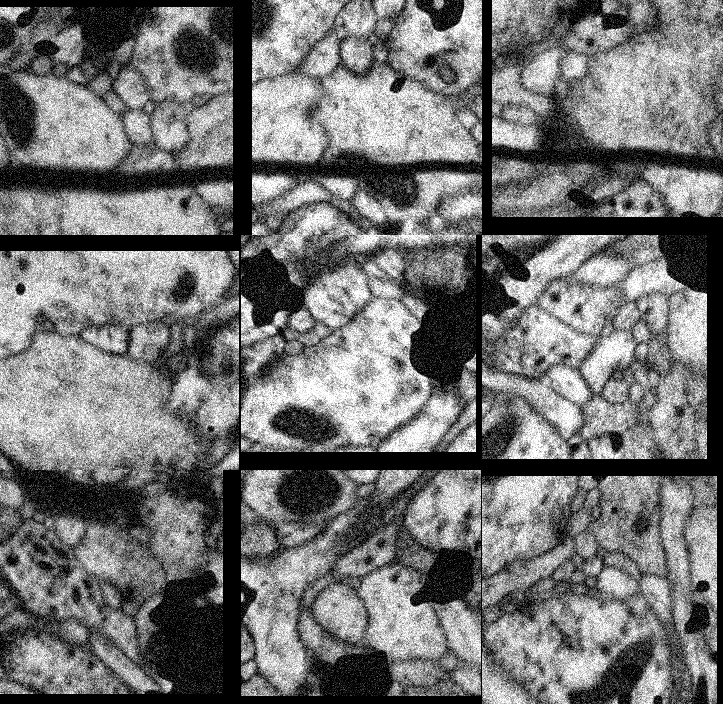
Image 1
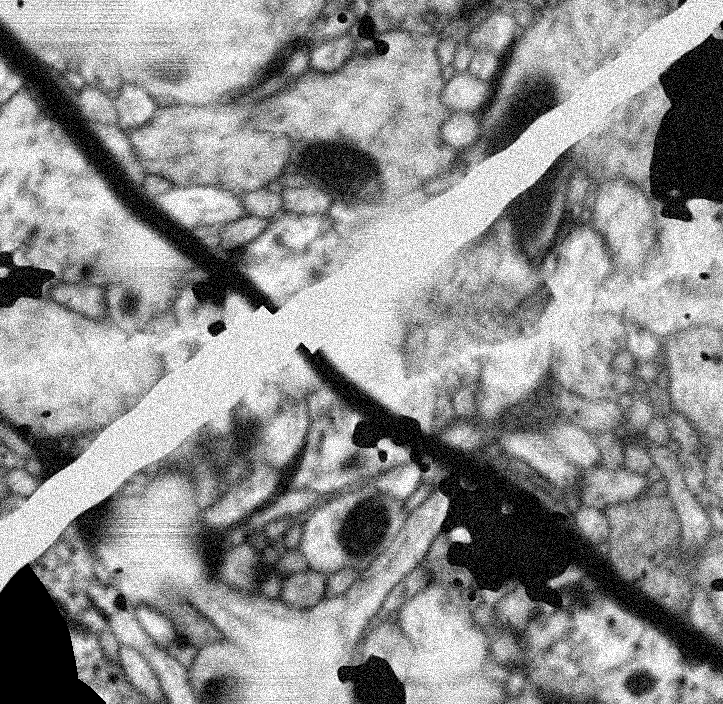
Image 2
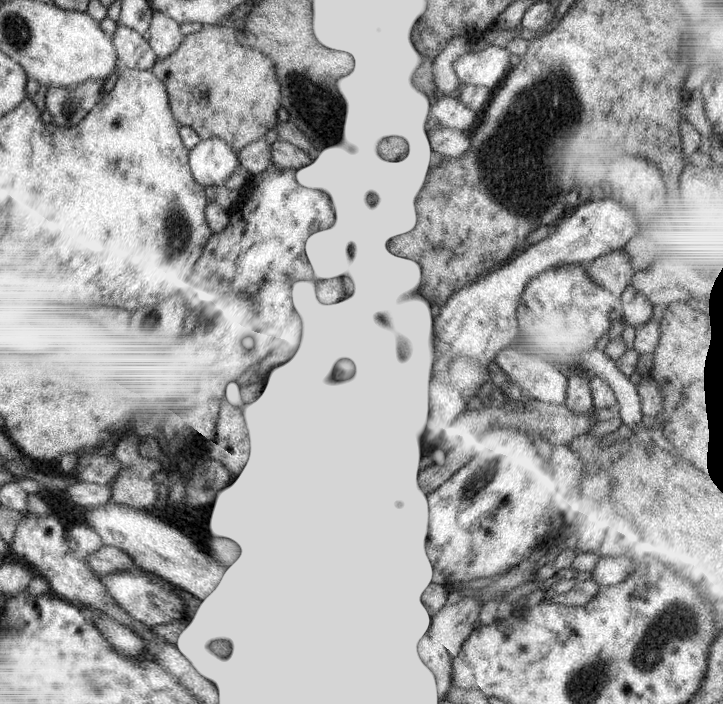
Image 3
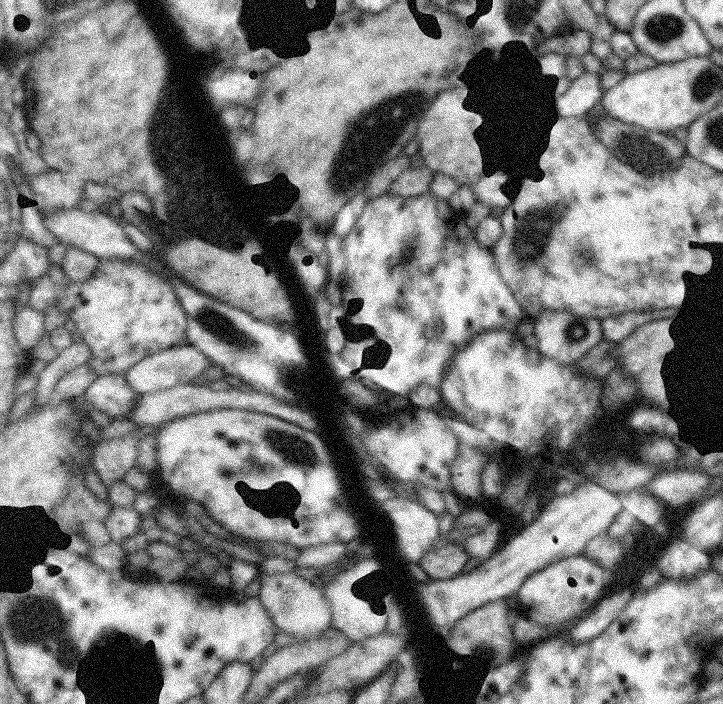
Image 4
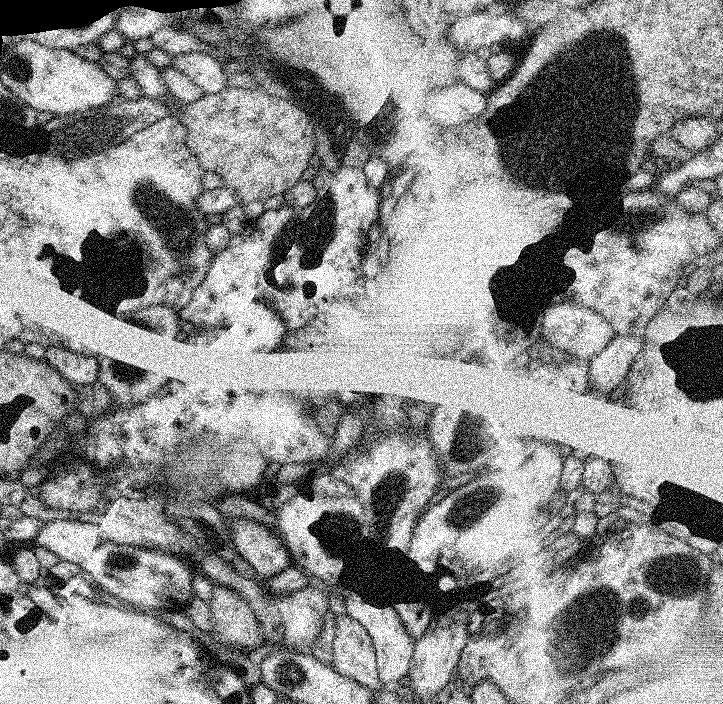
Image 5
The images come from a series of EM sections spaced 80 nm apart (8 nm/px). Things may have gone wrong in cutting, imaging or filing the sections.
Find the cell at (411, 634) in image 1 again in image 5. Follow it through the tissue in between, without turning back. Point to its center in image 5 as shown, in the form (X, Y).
(394, 651)

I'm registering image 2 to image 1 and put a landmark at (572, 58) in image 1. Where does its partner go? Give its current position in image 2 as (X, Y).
(528, 13)

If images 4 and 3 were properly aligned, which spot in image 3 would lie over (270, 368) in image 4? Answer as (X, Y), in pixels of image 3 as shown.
(457, 371)

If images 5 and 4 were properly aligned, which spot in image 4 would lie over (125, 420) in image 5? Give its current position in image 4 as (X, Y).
(583, 377)

